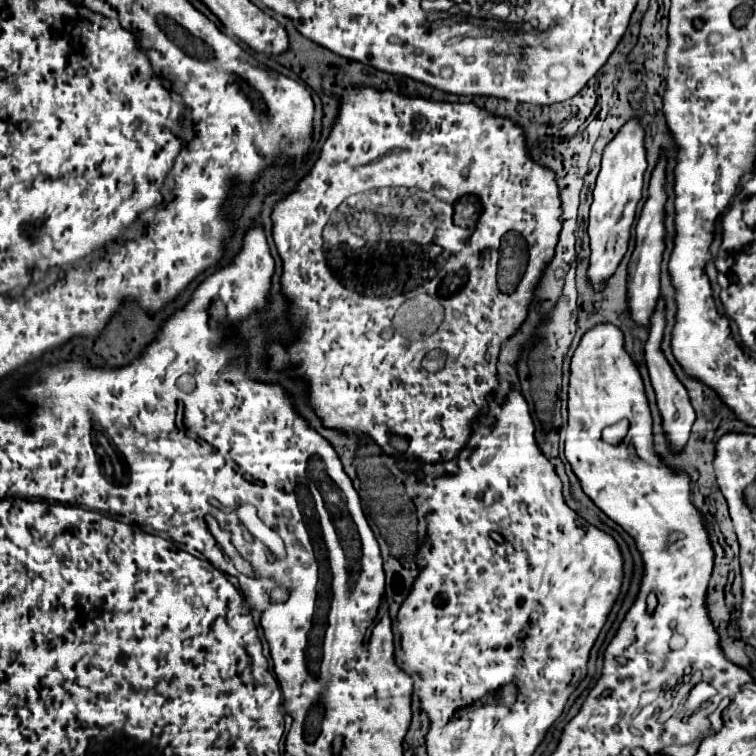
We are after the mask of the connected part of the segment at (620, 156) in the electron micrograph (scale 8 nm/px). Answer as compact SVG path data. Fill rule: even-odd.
M634 116L620 128L614 140L610 140L608 146L604 148L602 170L596 180L594 202L590 206L588 236L590 236L592 254L590 254L588 278L596 290L600 290L602 282L614 274L622 256L626 254L630 228L636 216L636 206L642 198L640 192L642 192L646 168L648 162L646 162L646 148L644 148L644 126L640 122L640 116Z

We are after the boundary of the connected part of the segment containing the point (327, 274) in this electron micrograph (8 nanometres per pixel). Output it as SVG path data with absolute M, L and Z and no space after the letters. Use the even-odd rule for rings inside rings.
M350 88L350 90L348 90L348 94L344 94L344 98L342 98L342 108L340 108L340 114L338 114L338 120L336 120L336 124L334 124L334 128L332 128L332 132L330 132L330 136L328 136L328 140L326 140L326 142L324 142L324 146L322 146L322 156L320 156L320 158L318 158L318 162L316 162L316 164L314 164L314 168L312 168L312 170L310 170L310 174L308 174L308 176L306 176L306 178L304 178L304 180L302 180L302 182L300 182L300 184L298 184L298 188L296 188L296 190L294 190L294 192L292 192L292 194L290 194L290 196L288 196L288 198L284 198L284 200L282 200L282 204L280 204L280 206L278 206L278 208L276 208L276 210L274 210L274 214L272 214L272 220L274 220L274 242L276 242L276 248L278 248L278 254L280 254L280 258L282 258L282 262L284 262L284 272L282 272L282 290L284 290L284 292L286 292L286 296L288 296L288 298L290 298L290 300L292 300L292 304L294 304L294 308L296 308L296 310L292 310L292 314L290 314L290 316L292 316L292 324L294 324L294 326L302 326L302 330L300 330L300 340L298 340L298 342L296 342L296 344L294 344L294 346L292 346L292 348L286 348L286 350L284 350L284 346L280 346L280 344L272 344L272 346L270 346L270 356L272 356L272 362L270 362L270 364L272 364L272 368L274 368L274 370L284 370L284 366L288 366L288 364L298 364L298 370L296 370L296 374L298 374L298 376L302 376L302 378L304 378L304 380L308 380L308 382L310 382L310 404L312 404L312 406L314 406L314 410L316 410L316 414L318 414L318 416L320 416L320 418L322 418L322 422L324 422L324 426L328 426L328 428L338 428L338 430L346 430L346 432L352 432L352 430L360 430L360 432L362 432L362 434L368 434L368 436L370 436L370 438L372 438L372 440L374 440L374 442L376 442L376 444L378 444L378 446L382 446L382 448L384 448L384 452L386 452L386 454L396 454L396 450L394 450L394 448L392 448L392 444L390 444L390 436L392 436L392 434L396 434L396 436L402 436L402 438L406 438L406 440L408 440L408 448L406 448L406 450L404 450L404 452L406 452L406 454L412 454L412 456L420 456L420 460L452 460L452 458L454 458L454 456L456 456L456 454L458 454L458 450L460 450L460 446L462 446L462 444L464 444L464 442L466 442L466 438L468 438L468 434L470 434L470 420L474 420L474 416L476 416L476 414L478 414L478 412L480 412L480 408L482 408L482 404L484 404L484 402L486 402L486 400L484 400L484 398L486 398L486 394L488 394L488 392L490 392L490 388L494 388L494 386L496 386L496 358L498 358L498 352L500 352L500 346L502 346L502 340L504 340L504 338L508 338L508 336L510 336L510 334L514 334L514 332L516 332L516 330L518 330L518 326L520 326L520 324L522 324L522 322L524 322L524 318L526 318L526 312L528 312L528 304L530 304L530 300L532 300L532 282L538 282L538 280L540 280L540 272L542 272L542 270L544 270L544 266L546 266L546 264L548 264L548 258L552 258L552 256L554 256L554 246L556 246L556 242L558 242L558 232L560 232L560 220L558 220L558 218L560 218L560 196L558 196L558 186L556 186L556 180L554 180L554 174L552 174L552 172L550 172L550 170L548 170L548 174L544 174L544 170L548 170L548 168L542 168L542 166L538 166L538 164L536 164L536 162L532 162L532 160L530 160L530 158L528 158L528 156L526 156L526 146L524 146L524 132L522 132L522 130L520 130L520 128L518 128L518 126L516 126L516 124L514 124L514 122L512 122L512 120L508 120L508 118L498 118L498 116L492 116L492 114L488 114L488 112L486 112L486 110L482 110L482 108L478 108L478 106L474 106L474 104L442 104L442 102L432 102L432 100L424 100L424 98L406 98L406 96L400 96L400 94L392 94L392 92L388 92L388 90L386 90L386 92L378 92L378 90L374 90L374 88L358 88L358 90L356 90L356 88ZM418 120L420 120L420 122L424 122L424 126L422 126L422 130L418 130L418 132L416 132L416 128L414 128L414 122L418 122ZM478 152L488 152L488 160L492 160L492 166L490 166L490 162L488 162L488 164L486 164L486 166L472 166L472 154L478 154ZM468 194L474 194L474 196L478 196L478 198L480 198L480 204L482 204L482 214L480 214L480 218L478 218L478 222L476 222L476 228L474 228L474 232L472 232L472 236L470 236L470 242L468 242L468 240L466 240L466 238L468 238L468 234L470 234L470 232L468 232L468 230L464 230L464 228L460 228L460 226L456 226L456 224L454 224L454 206L452 206L452 204L454 204L454 202L458 202L458 200L460 200L460 198L462 198L462 196L468 196ZM502 238L504 238L504 240L512 240L512 238L516 238L516 240L524 240L524 244L526 244L526 252L528 252L528 260L526 260L526 272L524 272L524 274L522 274L522 278L520 278L520 282L518 282L518 284L516 284L516 286L512 286L512 282L508 282L508 274L512 274L512 266L518 266L518 264L516 264L516 262L518 262L518 260L516 260L516 254L514 254L514 264L512 264L512 262L508 262L508 264L506 264L506 284L510 284L510 294L506 294L506 292L502 292L502 290L500 290L500 286L502 286L502 288L504 288L504 284L502 284L502 276L500 276L500 242L502 242ZM426 256L428 256L428 258L432 258L432 256L450 256L450 260L448 260L448 262L446 262L446 264L444 264L444 266L440 266L440 268L436 268L436 266L434 266L434 264L430 264L430 262L422 262L422 260L426 260ZM416 292L426 292L426 294L430 294L430 296L432 296L432 298L440 298L440 304L442 304L442 306L444 306L444 312L446 312L446 314L444 314L444 322L442 322L442 326L440 326L440 332L436 332L436 336L434 336L434 338L432 338L432 336L430 336L430 338L428 338L428 340L420 340L420 342L422 342L422 346L416 346L416 348L414 348L414 346L406 346L406 338L400 338L400 336L398 336L398 334L394 334L394 330L392 330L392 318L394 318L394 314L392 314L392 316L388 316L388 314L386 314L386 310L392 310L392 312L394 312L394 310L396 310L396 308L398 308L398 306L400 306L400 304L402 304L402 302L404 302L404 300L406 300L406 298L412 298L412 294L416 294ZM434 348L442 348L442 350L446 350L446 354L448 354L448 360L446 360L446 366L444 366L444 368L442 368L442 370L440 370L440 372L436 372L436 374L430 374L430 372L426 372L426 370L424 370L424 368L422 368L422 366L420 366L420 362L422 362L422 358L424 358L424 354L426 354L426 352L428 352L428 350L434 350Z

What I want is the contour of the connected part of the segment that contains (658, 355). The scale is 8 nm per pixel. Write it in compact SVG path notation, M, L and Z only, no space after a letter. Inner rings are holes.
M658 298L658 304L654 308L654 314L650 318L650 332L648 332L648 342L646 342L646 366L648 366L648 372L650 372L650 380L652 380L652 386L656 390L656 402L658 402L658 408L660 408L660 414L662 414L662 422L664 422L664 432L668 434L668 440L672 442L674 448L684 448L688 436L690 436L690 428L692 428L692 422L696 418L694 410L692 410L692 404L688 402L688 392L684 390L684 384L678 380L678 376L674 374L670 362L666 360L664 352L662 352L662 338L664 338L664 330L666 330L666 302L664 298Z

